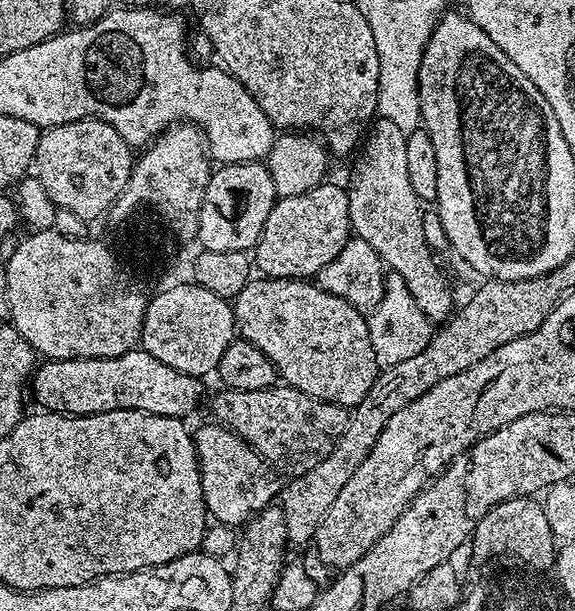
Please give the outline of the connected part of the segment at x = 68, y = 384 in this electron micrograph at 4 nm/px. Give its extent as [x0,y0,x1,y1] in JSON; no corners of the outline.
[32,347,202,419]

